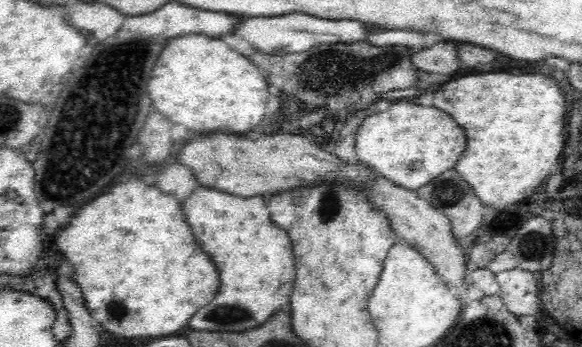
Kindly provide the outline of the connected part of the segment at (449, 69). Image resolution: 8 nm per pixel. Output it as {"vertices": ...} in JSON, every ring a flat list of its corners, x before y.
{"vertices":[[445,40,431,48,414,52,411,61,423,73,439,74,448,79,462,66,457,52,456,44]]}

